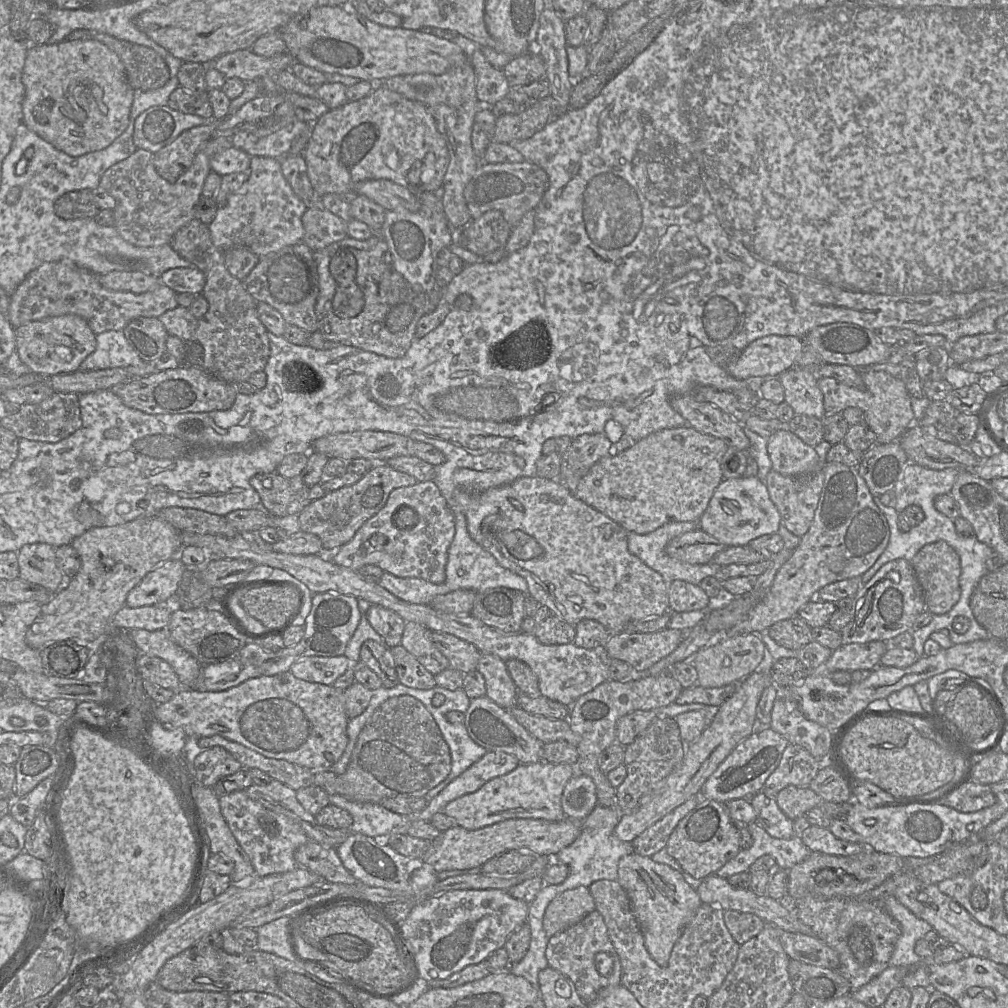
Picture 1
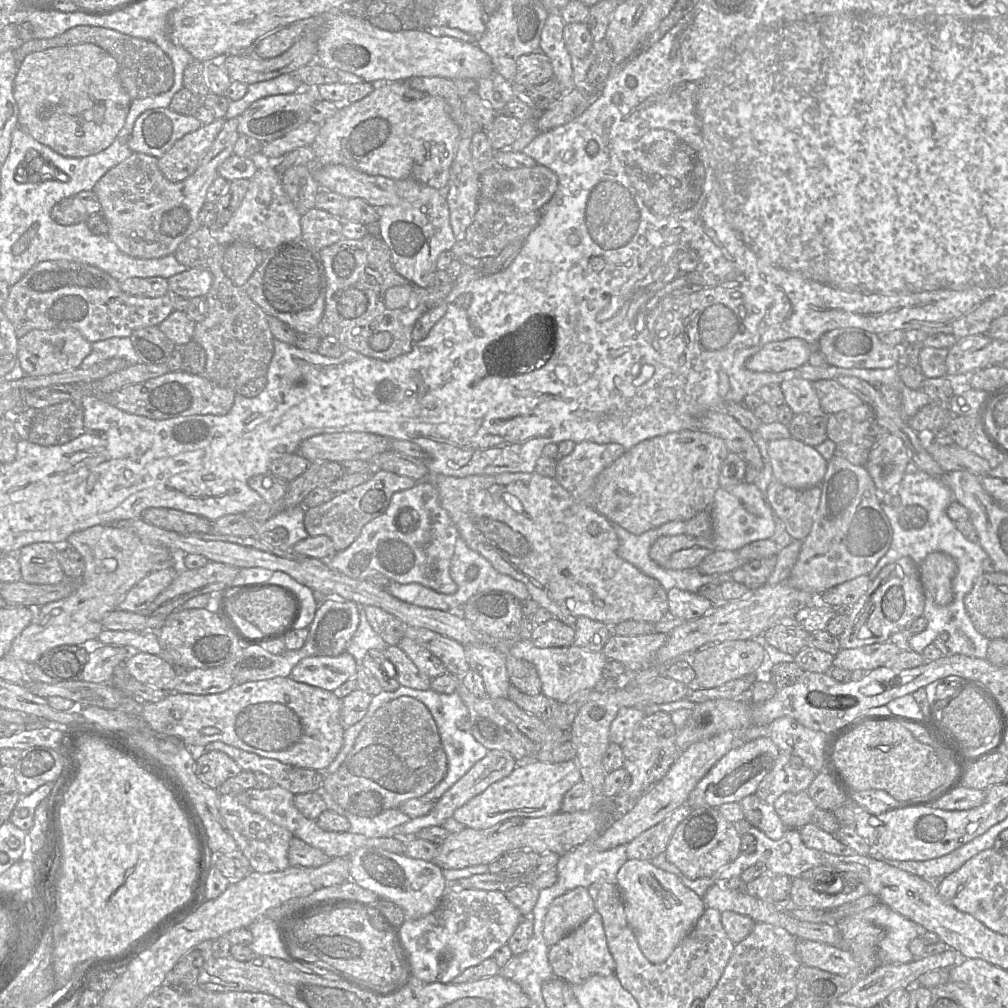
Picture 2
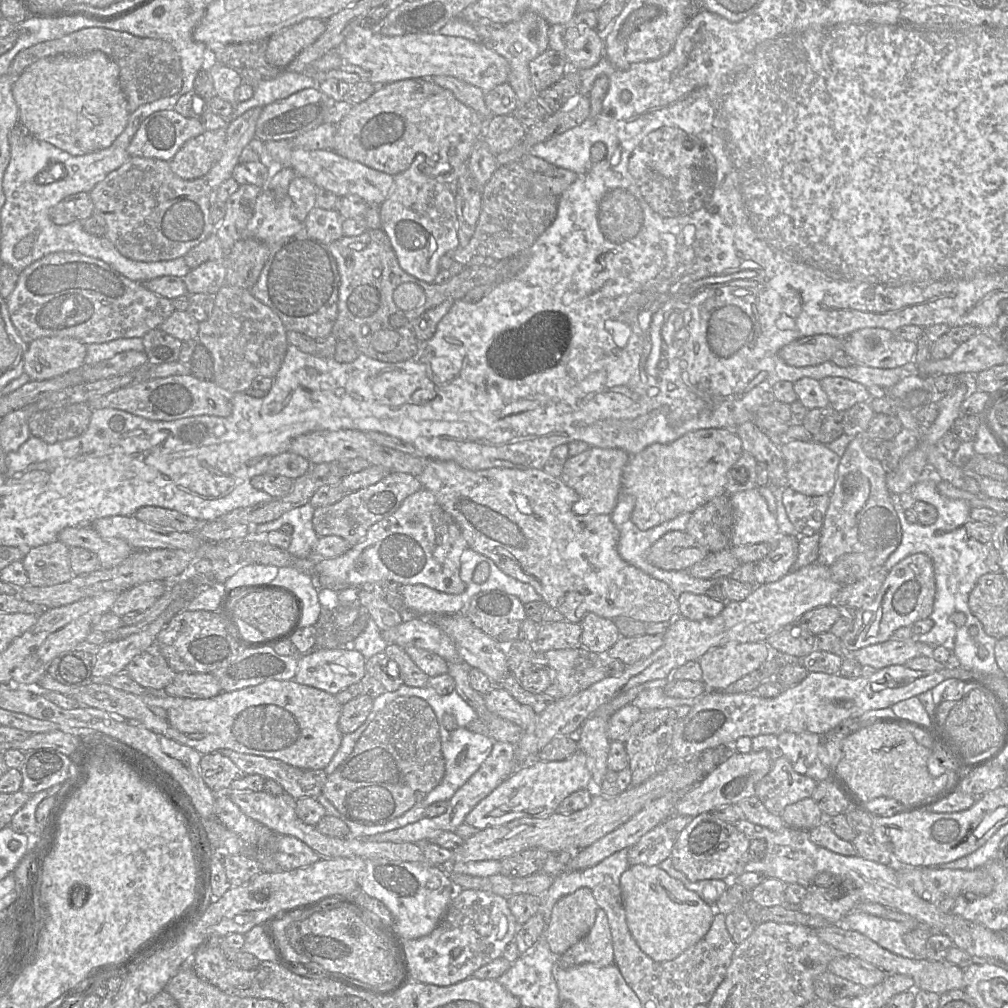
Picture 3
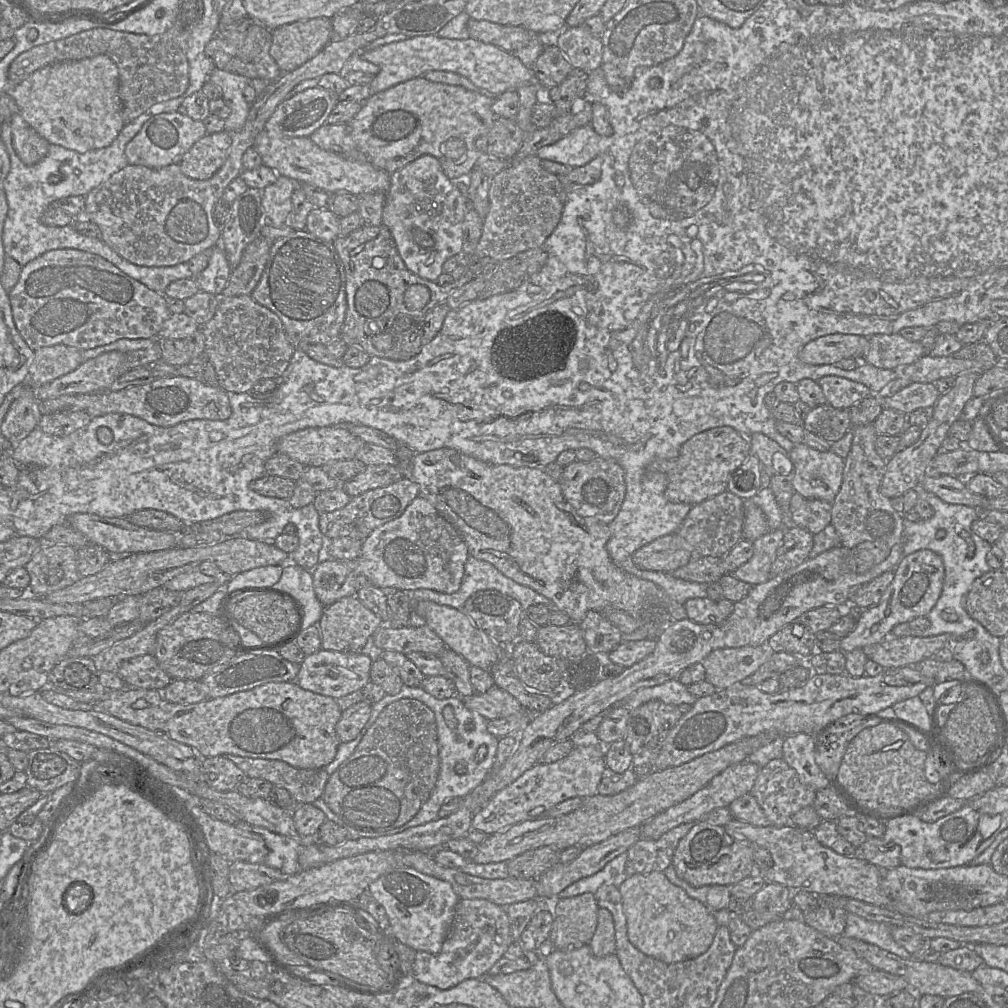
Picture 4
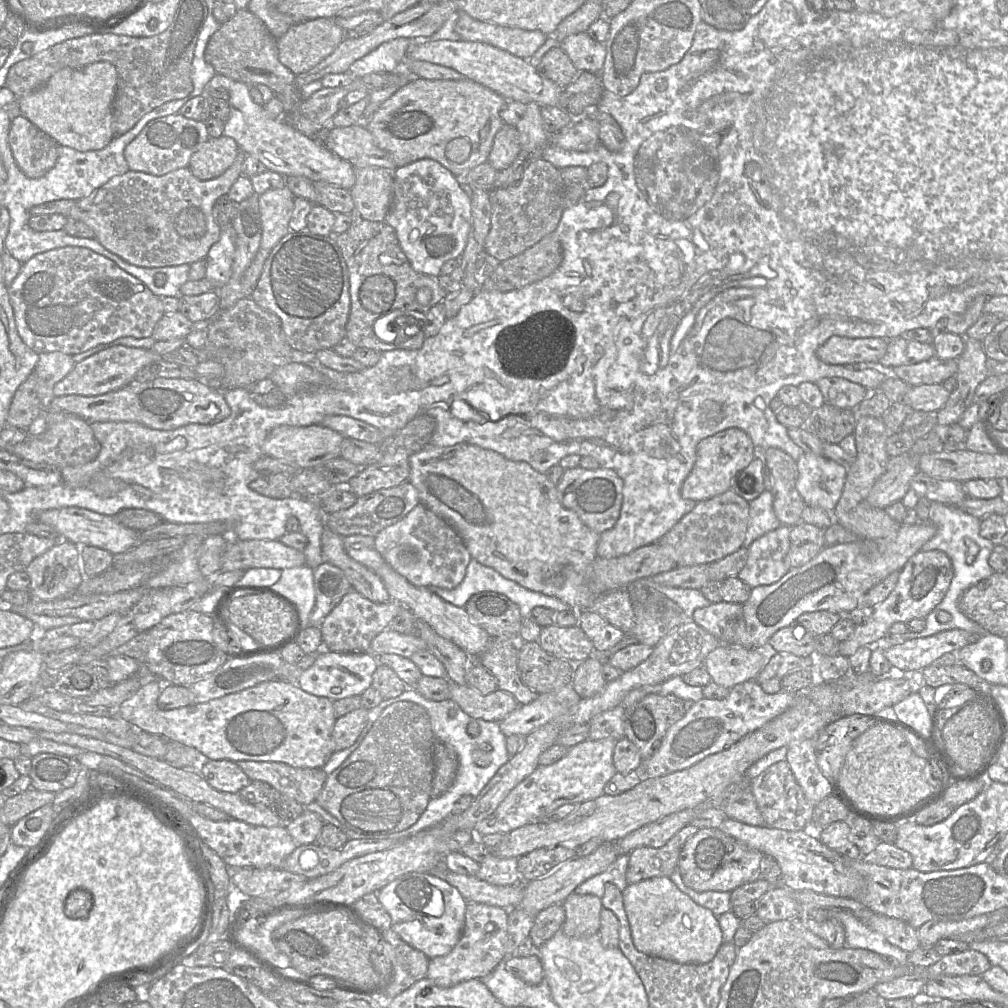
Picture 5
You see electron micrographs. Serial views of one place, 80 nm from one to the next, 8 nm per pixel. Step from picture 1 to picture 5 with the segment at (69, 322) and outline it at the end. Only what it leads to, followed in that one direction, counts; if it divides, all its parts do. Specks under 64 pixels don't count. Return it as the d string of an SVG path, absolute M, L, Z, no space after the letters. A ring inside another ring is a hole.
M55 351L42 352L33 370L37 376L36 394L47 396L54 385L65 378L75 366L71 355Z

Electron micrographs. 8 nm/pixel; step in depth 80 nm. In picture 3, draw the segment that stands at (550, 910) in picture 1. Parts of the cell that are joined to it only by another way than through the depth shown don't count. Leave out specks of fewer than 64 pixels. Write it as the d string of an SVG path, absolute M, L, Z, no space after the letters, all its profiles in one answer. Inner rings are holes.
M580 888L558 900L545 929L551 952L560 956L584 938L593 927L598 910L589 888Z

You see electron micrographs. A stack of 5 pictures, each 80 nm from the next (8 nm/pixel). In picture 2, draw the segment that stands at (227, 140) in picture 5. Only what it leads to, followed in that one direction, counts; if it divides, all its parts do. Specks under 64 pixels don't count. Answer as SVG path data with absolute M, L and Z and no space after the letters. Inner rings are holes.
M224 118L216 119L177 140L158 158L158 167L163 175L171 182L180 182L191 176L200 166L225 121Z

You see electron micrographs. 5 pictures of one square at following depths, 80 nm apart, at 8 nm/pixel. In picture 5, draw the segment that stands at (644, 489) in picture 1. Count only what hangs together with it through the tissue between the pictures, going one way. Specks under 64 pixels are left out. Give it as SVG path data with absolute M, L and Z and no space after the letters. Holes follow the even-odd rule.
M728 428L702 439L697 445L694 466L684 480L681 496L700 502L721 495L731 488L732 480L758 456L759 449L750 436L738 428Z

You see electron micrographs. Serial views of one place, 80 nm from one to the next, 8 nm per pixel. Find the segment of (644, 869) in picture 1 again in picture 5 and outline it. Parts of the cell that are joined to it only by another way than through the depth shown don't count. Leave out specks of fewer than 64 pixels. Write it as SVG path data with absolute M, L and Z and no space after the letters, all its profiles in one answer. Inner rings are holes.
M654 877L628 885L622 895L633 944L646 955L680 964L706 964L723 943L717 917L681 892L669 877Z

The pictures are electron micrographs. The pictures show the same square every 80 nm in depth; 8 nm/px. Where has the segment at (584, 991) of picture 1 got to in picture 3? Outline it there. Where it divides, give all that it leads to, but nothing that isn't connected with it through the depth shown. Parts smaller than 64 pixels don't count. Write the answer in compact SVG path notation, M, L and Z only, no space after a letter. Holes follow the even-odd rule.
M599 909L589 933L565 953L556 956L557 966L571 967L593 964L606 967L614 964L611 932L606 913Z

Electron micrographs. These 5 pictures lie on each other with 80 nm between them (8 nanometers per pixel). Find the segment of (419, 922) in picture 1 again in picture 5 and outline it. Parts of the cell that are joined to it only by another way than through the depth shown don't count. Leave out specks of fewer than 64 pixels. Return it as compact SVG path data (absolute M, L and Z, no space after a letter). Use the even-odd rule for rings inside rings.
M468 902L465 925L454 948L444 956L429 959L426 978L437 986L448 988L463 981L479 979L491 973L506 959L508 910L476 902Z

